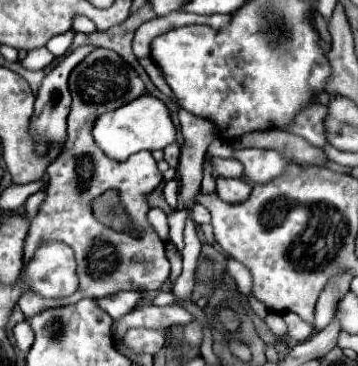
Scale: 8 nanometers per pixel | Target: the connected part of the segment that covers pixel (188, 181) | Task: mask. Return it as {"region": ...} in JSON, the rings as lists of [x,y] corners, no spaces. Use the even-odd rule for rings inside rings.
{"region":[[[179,110],[179,122],[185,138],[185,144],[181,148],[181,158],[179,158],[179,172],[183,180],[181,198],[185,200],[185,204],[191,204],[187,200],[193,200],[193,192],[201,188],[203,156],[207,152],[207,146],[217,138],[219,132],[213,120],[195,116],[187,110]]]}

